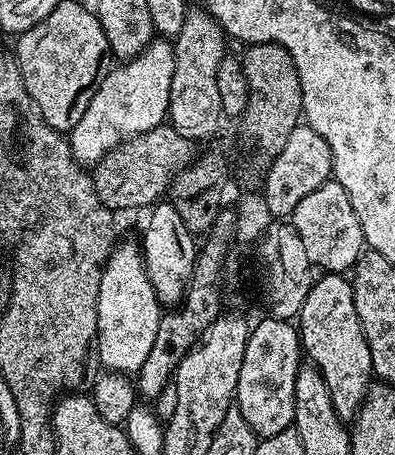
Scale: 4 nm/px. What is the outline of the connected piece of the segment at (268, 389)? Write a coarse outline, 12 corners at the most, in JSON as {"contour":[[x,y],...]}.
{"contour":[[251,327],[234,391],[259,438],[293,425],[299,329]]}

